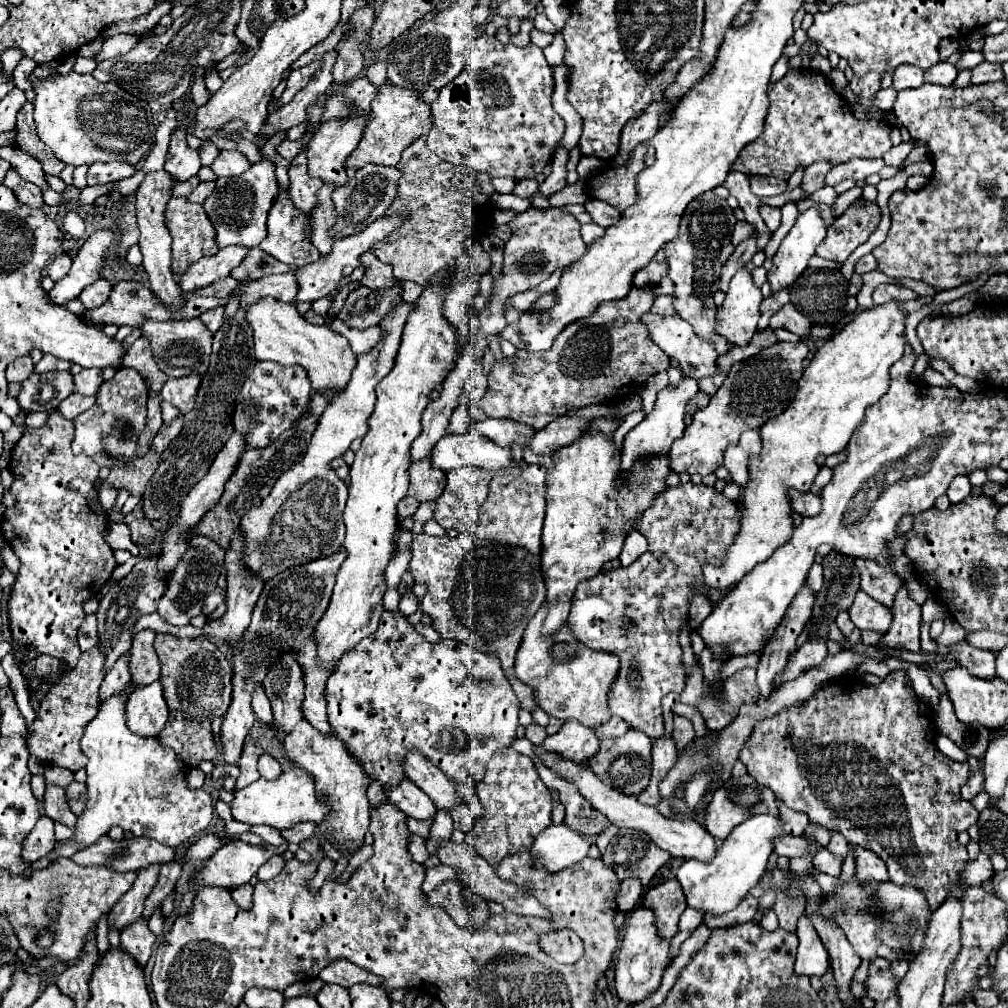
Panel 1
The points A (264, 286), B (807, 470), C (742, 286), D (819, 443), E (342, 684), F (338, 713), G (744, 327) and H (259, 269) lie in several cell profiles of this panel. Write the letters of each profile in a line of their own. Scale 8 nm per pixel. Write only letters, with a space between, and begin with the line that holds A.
A
B D
C G
E F
H

